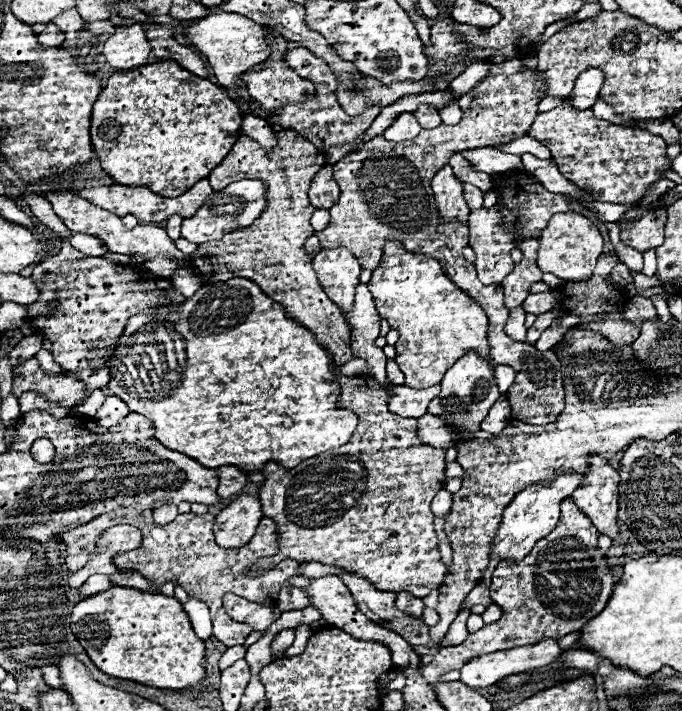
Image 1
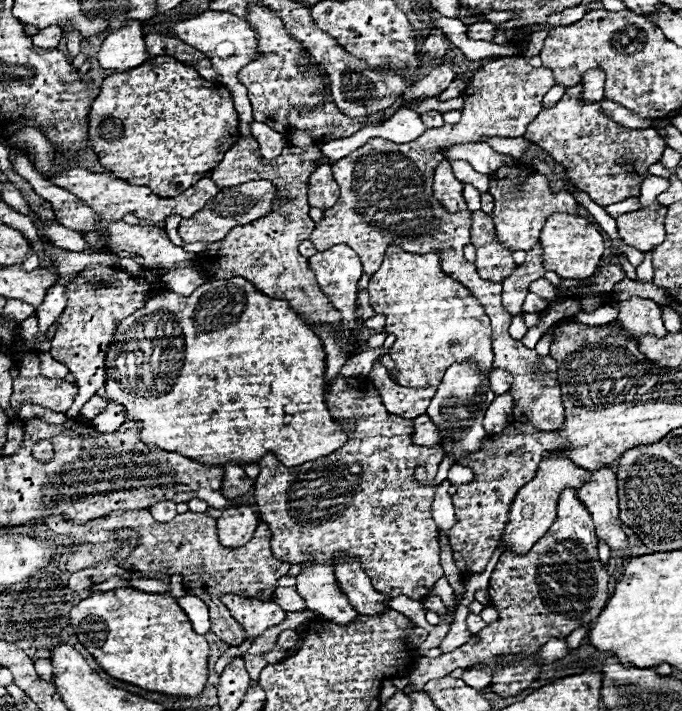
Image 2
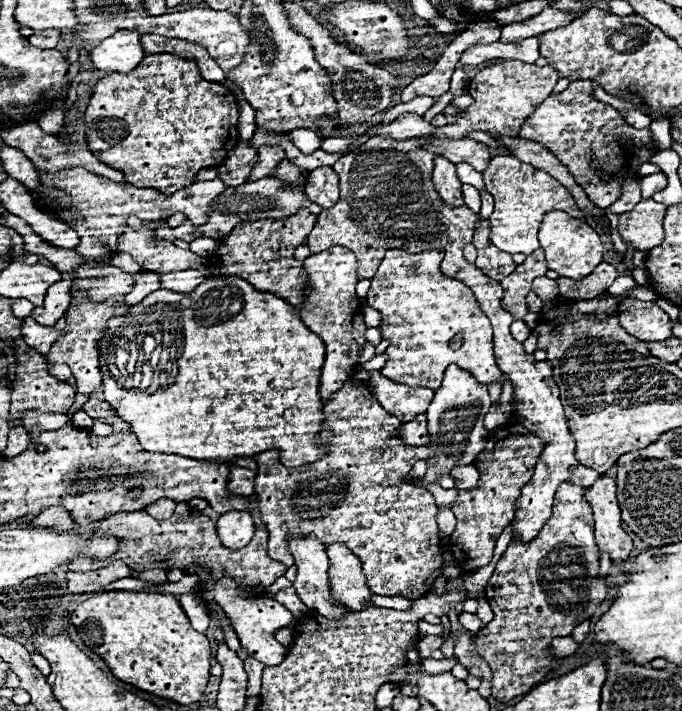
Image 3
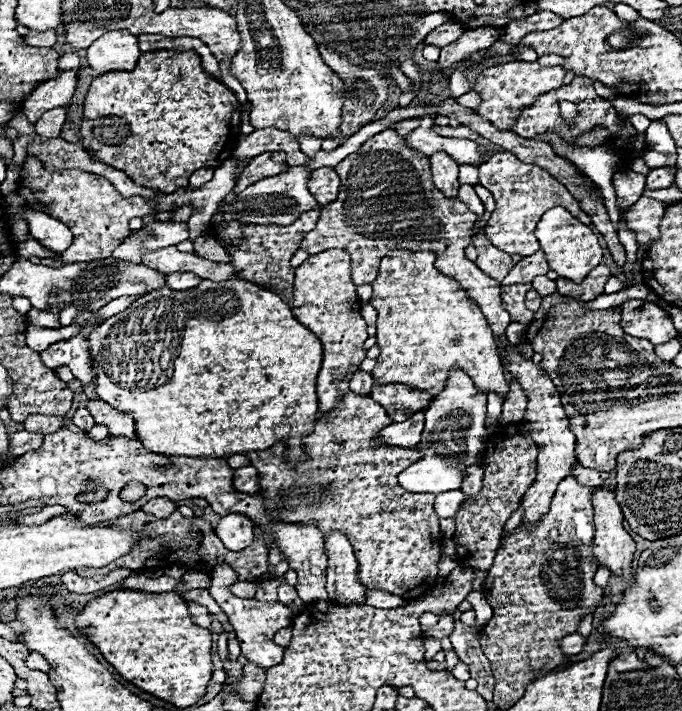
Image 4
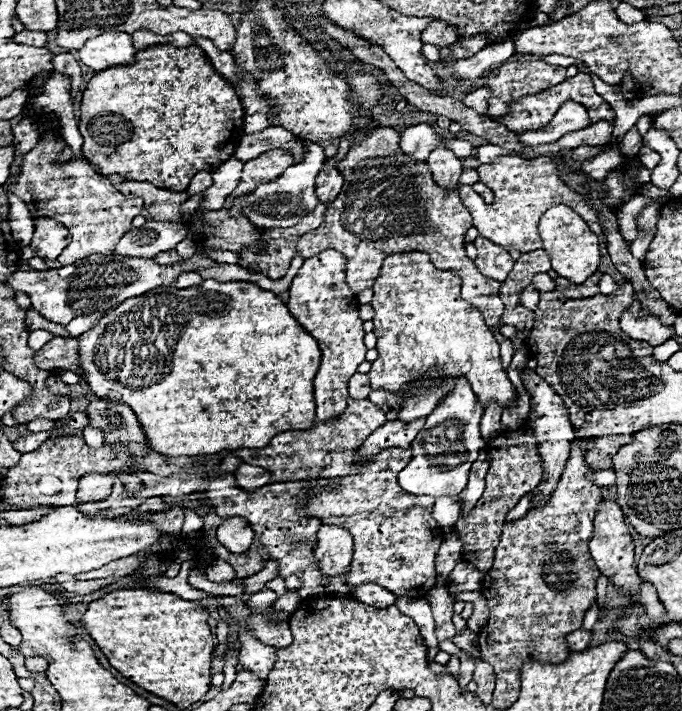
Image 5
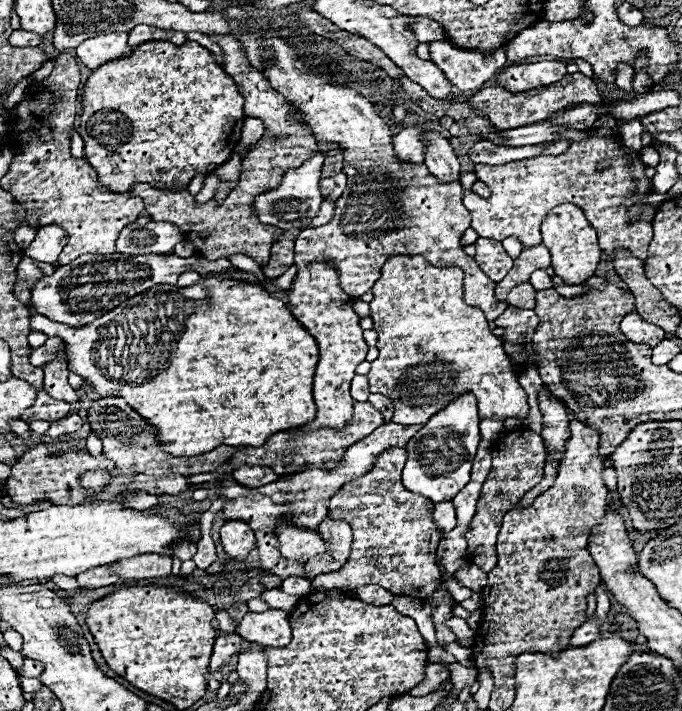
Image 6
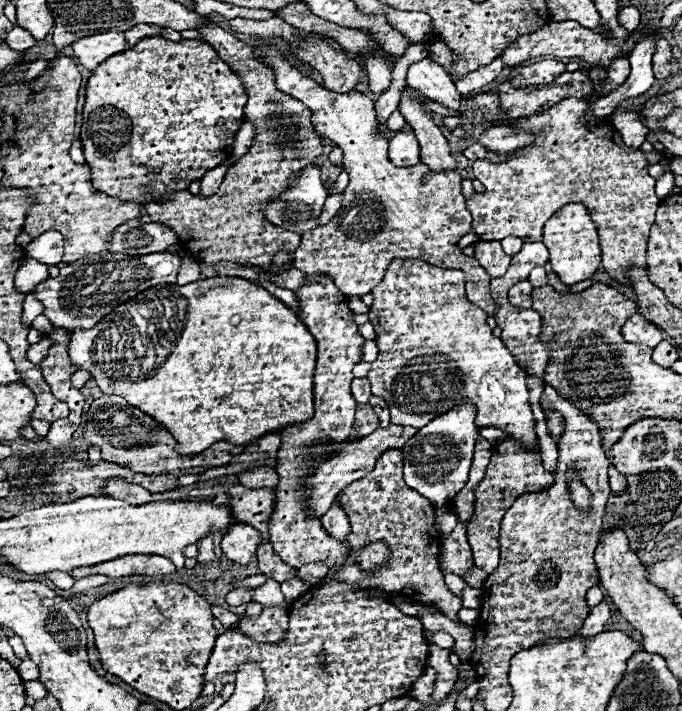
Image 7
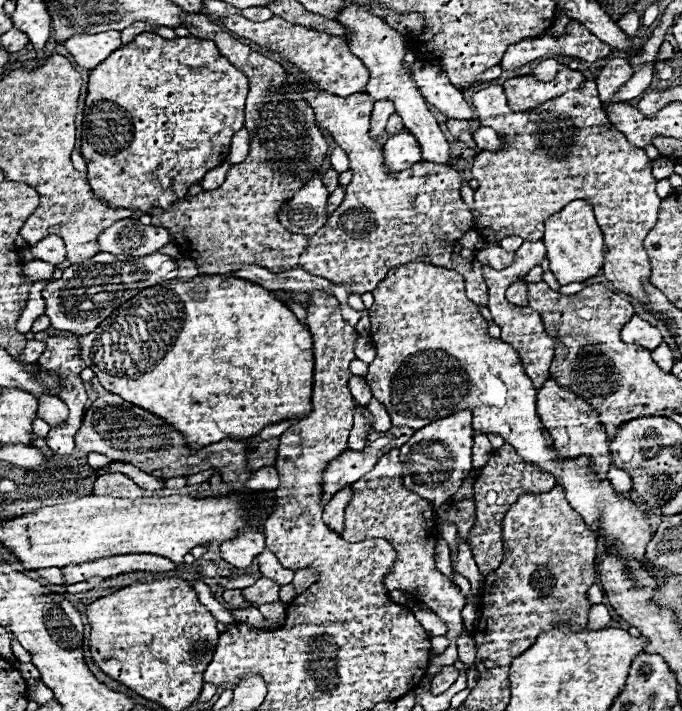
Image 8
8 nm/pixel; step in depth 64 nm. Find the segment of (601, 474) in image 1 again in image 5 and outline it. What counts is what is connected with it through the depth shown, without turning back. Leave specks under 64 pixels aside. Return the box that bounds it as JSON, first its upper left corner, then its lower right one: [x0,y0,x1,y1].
[588,500,666,618]

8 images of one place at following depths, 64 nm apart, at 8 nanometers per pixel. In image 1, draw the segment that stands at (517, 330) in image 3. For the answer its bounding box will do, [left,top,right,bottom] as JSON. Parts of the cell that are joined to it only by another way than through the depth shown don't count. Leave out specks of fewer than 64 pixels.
[506,306,526,342]

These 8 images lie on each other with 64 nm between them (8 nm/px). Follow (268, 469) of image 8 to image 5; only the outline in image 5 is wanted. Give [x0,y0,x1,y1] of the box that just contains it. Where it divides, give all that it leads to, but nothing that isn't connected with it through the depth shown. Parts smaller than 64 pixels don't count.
[236,464,268,492]

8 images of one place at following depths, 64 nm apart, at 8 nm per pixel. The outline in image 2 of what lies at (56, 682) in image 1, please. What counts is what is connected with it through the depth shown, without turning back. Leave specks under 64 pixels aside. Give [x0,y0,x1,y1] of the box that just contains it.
[34,660,52,682]

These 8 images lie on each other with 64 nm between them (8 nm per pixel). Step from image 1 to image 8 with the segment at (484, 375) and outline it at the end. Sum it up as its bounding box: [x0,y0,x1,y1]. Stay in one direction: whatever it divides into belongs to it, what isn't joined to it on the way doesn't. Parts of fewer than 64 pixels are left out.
[400,412,476,506]

